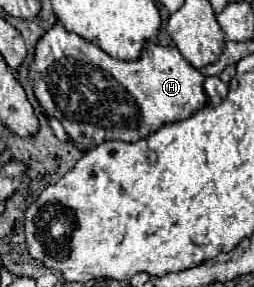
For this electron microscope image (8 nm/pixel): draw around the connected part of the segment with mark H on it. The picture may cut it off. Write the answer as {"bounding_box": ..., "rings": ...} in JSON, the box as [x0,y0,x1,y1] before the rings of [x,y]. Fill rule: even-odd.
{"bounding_box":[29,22,207,150],"rings":[[[61,22],[51,26],[41,36],[35,46],[33,64],[29,68],[29,84],[39,104],[45,108],[47,116],[55,116],[63,124],[67,136],[75,144],[87,146],[87,150],[109,140],[137,142],[139,138],[147,138],[149,134],[157,132],[165,124],[187,120],[207,104],[203,80],[205,78],[201,76],[201,72],[195,70],[175,46],[161,46],[149,42],[143,46],[143,52],[137,60],[117,60],[87,42],[85,38],[77,36],[75,32],[65,30]]]}

